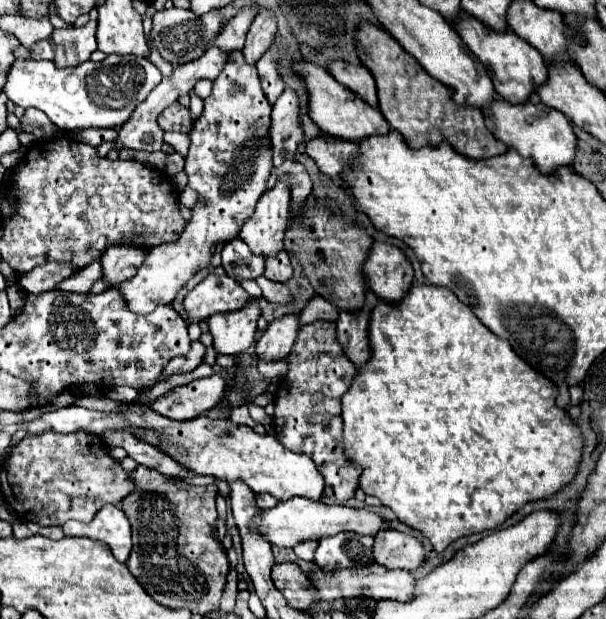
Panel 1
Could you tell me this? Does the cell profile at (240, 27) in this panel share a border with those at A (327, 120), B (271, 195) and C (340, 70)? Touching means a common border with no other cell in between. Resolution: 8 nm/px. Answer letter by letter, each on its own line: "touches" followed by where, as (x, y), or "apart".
A: apart
B: apart
C: apart

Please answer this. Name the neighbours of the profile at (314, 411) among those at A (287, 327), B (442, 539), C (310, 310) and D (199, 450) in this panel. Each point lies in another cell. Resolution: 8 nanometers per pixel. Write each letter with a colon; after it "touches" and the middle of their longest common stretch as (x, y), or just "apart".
A: touches (295, 343)
B: touches (342, 430)
C: touches (318, 319)
D: touches (309, 458)

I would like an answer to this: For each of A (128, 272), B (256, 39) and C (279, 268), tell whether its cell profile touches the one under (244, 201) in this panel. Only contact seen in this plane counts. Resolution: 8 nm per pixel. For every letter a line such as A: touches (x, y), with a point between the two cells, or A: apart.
A: touches (136, 270)
B: touches (246, 60)
C: apart

